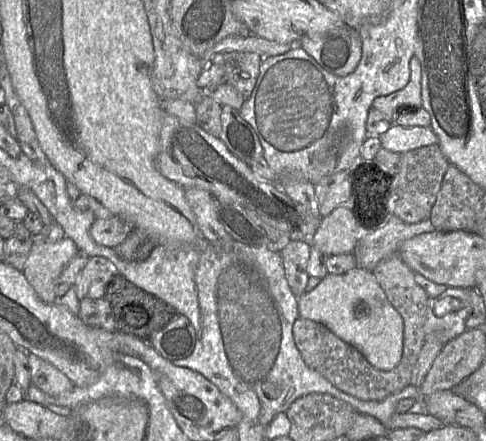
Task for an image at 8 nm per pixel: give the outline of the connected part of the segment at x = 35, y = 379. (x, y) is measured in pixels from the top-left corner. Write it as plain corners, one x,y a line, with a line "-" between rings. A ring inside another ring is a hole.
28,353
31,384
51,396
68,393
75,386
71,380
51,363

